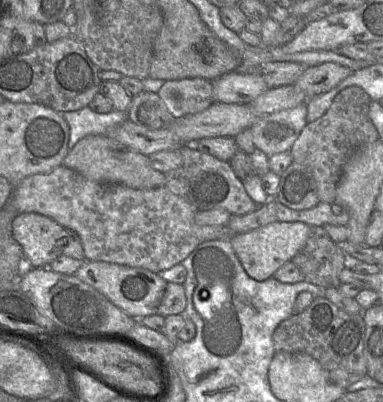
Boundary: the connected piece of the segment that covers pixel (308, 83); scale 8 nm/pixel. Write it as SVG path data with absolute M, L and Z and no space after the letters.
M326 62L317 66L307 67L294 85L307 96L314 97L330 91L352 72L346 66Z

